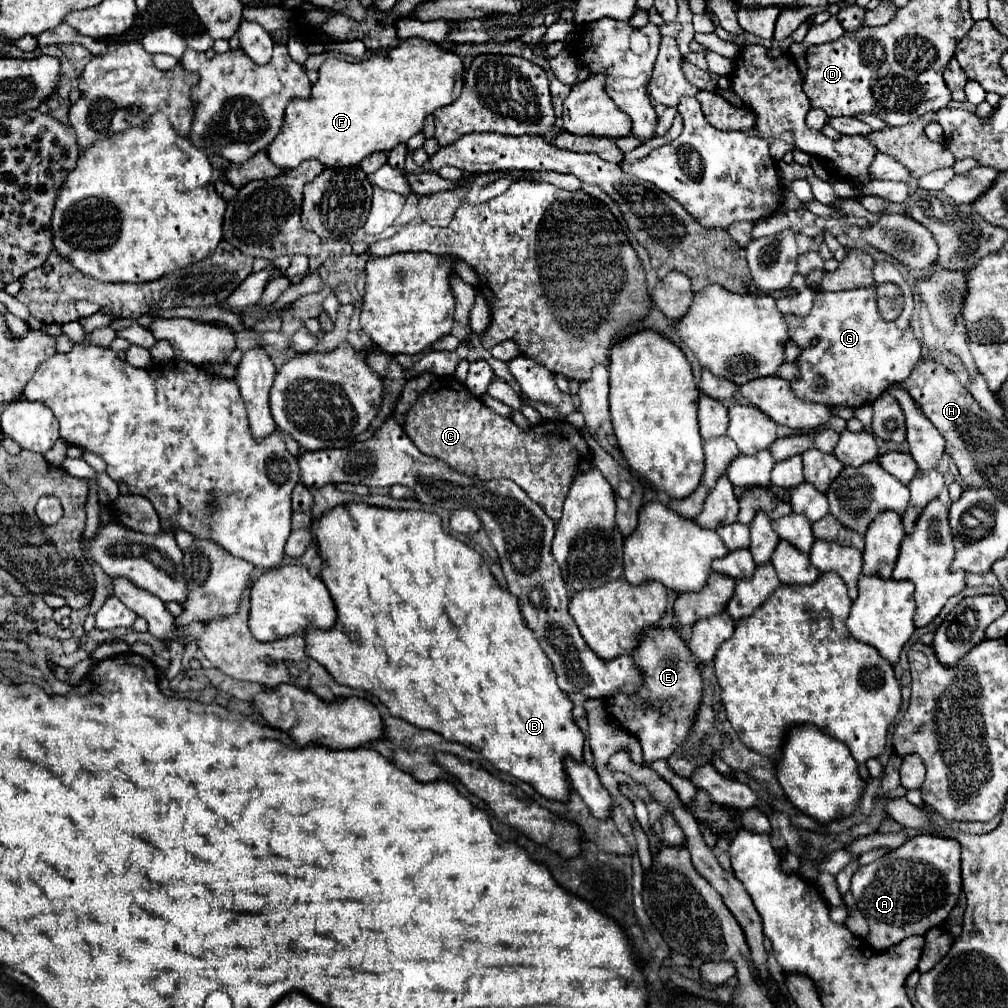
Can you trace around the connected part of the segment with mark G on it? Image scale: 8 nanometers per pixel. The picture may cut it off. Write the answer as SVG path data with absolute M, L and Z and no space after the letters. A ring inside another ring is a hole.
M876 262L874 282L876 286L894 282L904 292L904 310L896 320L886 322L880 318L876 306L876 288L856 288L852 292L818 292L808 316L784 314L790 338L800 348L800 356L794 360L800 376L788 380L792 392L798 398L826 404L830 408L860 408L874 402L880 392L884 394L892 382L904 382L922 360L922 348L910 326L914 304L908 282L890 262ZM812 338L818 338L816 346L810 344Z

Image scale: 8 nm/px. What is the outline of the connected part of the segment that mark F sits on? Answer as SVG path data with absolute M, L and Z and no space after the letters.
M408 38L400 46L390 48L386 54L374 54L362 62L346 62L340 58L328 58L320 70L318 80L312 86L308 98L294 98L286 106L284 126L280 134L268 144L266 154L278 168L290 170L304 160L320 160L326 168L354 166L374 152L390 152L398 144L406 144L410 136L422 130L426 114L436 108L452 104L462 90L462 60L422 38Z

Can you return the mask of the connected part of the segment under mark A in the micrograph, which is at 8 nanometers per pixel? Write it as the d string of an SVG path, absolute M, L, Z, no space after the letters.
M920 834L920 836L914 836L908 842L904 842L900 848L890 850L880 860L876 860L868 866L860 866L852 878L850 890L854 894L858 908L862 910L862 914L866 916L866 920L870 924L870 934L866 940L870 942L872 948L882 952L884 948L896 946L906 936L926 934L930 928L940 926L948 918L954 904L958 902L960 890L962 890L960 884L962 884L962 880L960 880L960 842L954 838L942 838L942 836L934 836L934 834Z

